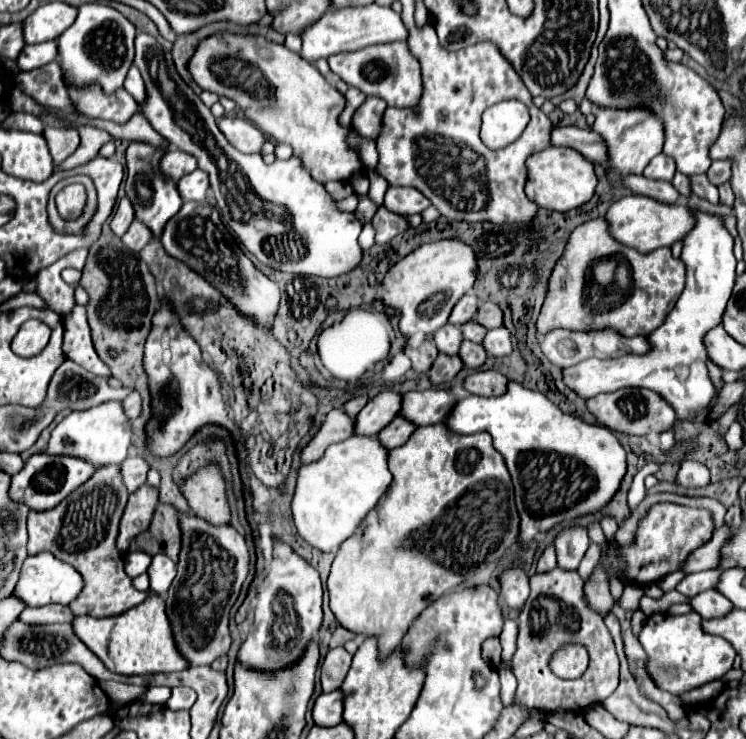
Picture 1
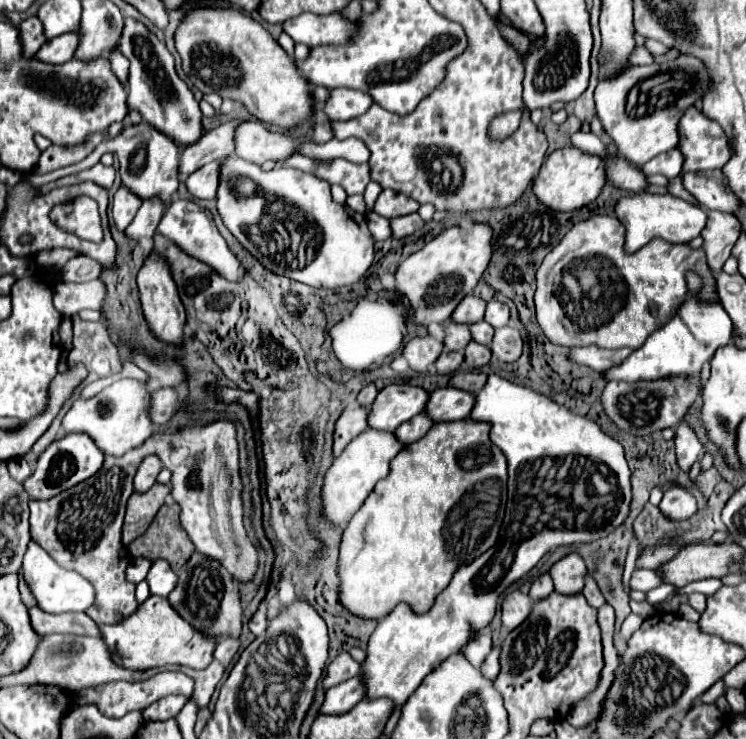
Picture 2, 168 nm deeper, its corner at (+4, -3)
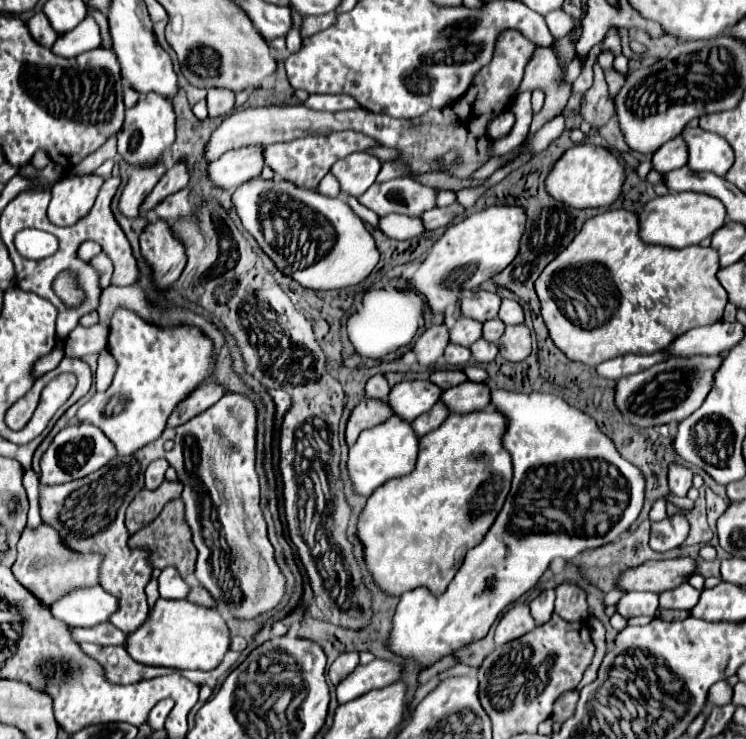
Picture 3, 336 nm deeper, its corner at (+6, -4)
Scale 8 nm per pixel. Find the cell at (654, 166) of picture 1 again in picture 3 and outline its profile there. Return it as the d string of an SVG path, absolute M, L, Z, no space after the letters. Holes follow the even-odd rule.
M682 136L674 138L672 142L666 142L666 146L656 150L652 156L652 166L660 174L668 174L668 170L682 168L686 166L686 162L688 162L688 150Z

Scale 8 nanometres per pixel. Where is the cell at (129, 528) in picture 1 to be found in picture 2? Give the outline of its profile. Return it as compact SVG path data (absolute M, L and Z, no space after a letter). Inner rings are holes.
M156 483L146 493L132 493L126 509L126 519L124 519L124 533L122 533L124 545L140 537L142 533L146 533L154 515L164 505L164 499L168 497L168 493L170 493L170 487L160 483Z

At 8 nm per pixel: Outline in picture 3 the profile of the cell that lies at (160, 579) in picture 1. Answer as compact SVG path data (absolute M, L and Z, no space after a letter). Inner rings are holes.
M164 568L158 576L158 590L162 598L170 598L170 600L178 600L178 598L186 598L188 594L188 584L180 578L180 574L174 568Z

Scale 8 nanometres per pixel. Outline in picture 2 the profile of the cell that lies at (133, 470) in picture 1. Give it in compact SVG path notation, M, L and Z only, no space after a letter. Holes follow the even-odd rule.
M150 455L150 457L146 457L142 463L140 463L140 467L138 467L138 473L136 473L136 477L134 477L134 489L136 491L148 491L154 483L156 483L156 477L158 477L158 473L162 471L162 461L158 459L158 457L154 457L154 455Z

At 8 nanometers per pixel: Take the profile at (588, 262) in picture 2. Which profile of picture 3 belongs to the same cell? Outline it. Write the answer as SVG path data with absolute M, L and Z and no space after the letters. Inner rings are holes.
M608 210L584 222L580 234L576 234L566 250L562 250L542 270L534 288L540 300L544 324L554 344L570 360L596 366L618 354L654 354L686 330L718 322L728 302L726 290L716 280L718 268L716 250L702 246L686 246L678 250L670 246L644 244L638 238L636 212Z

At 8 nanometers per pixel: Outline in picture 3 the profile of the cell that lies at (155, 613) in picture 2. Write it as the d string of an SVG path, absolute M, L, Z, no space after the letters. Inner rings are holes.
M158 598L144 626L128 634L126 650L132 660L148 666L168 666L178 670L212 670L230 646L228 626L216 610L196 606L188 600Z

